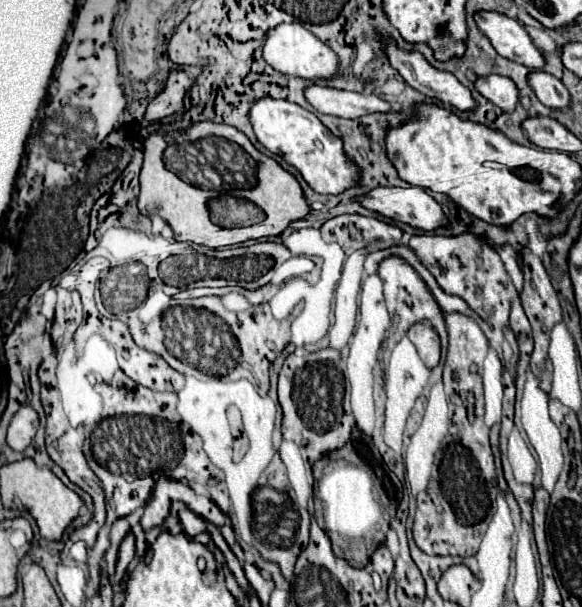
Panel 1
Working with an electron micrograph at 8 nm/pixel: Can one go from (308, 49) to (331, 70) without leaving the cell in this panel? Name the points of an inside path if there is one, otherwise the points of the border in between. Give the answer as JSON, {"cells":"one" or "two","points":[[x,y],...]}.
{"cells":"one","points":[[316,65]]}

